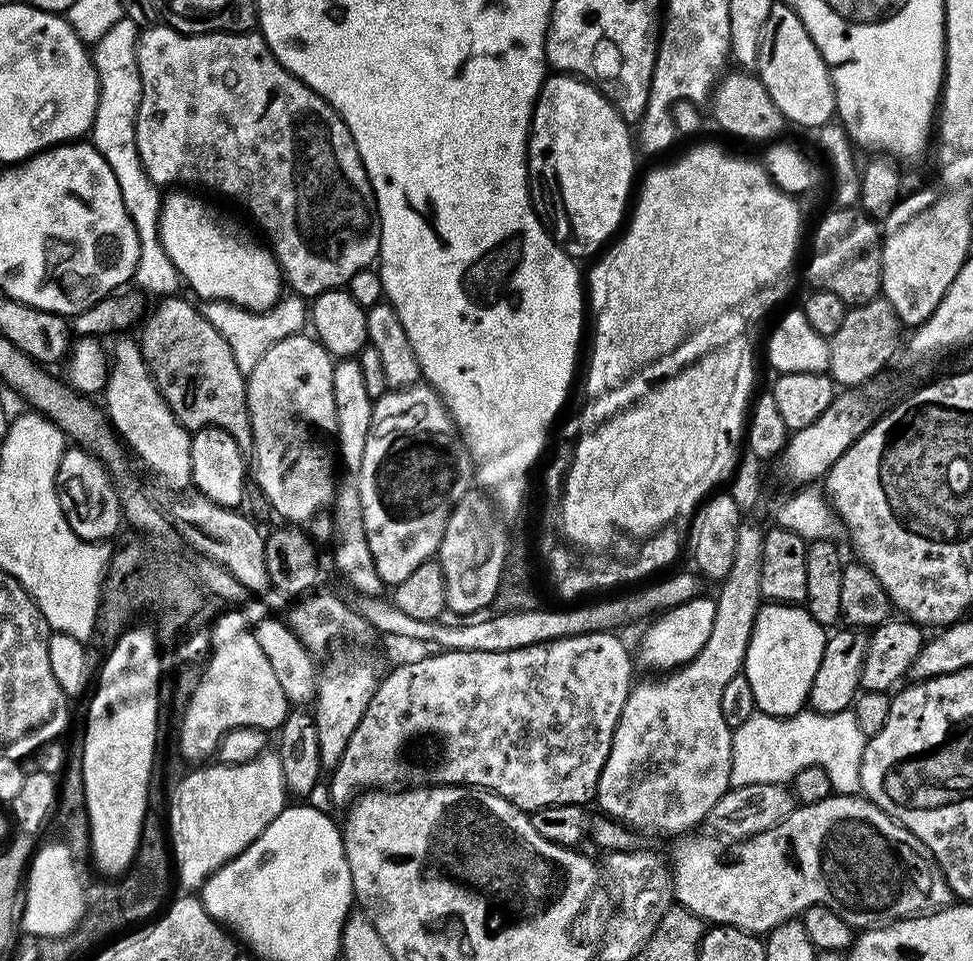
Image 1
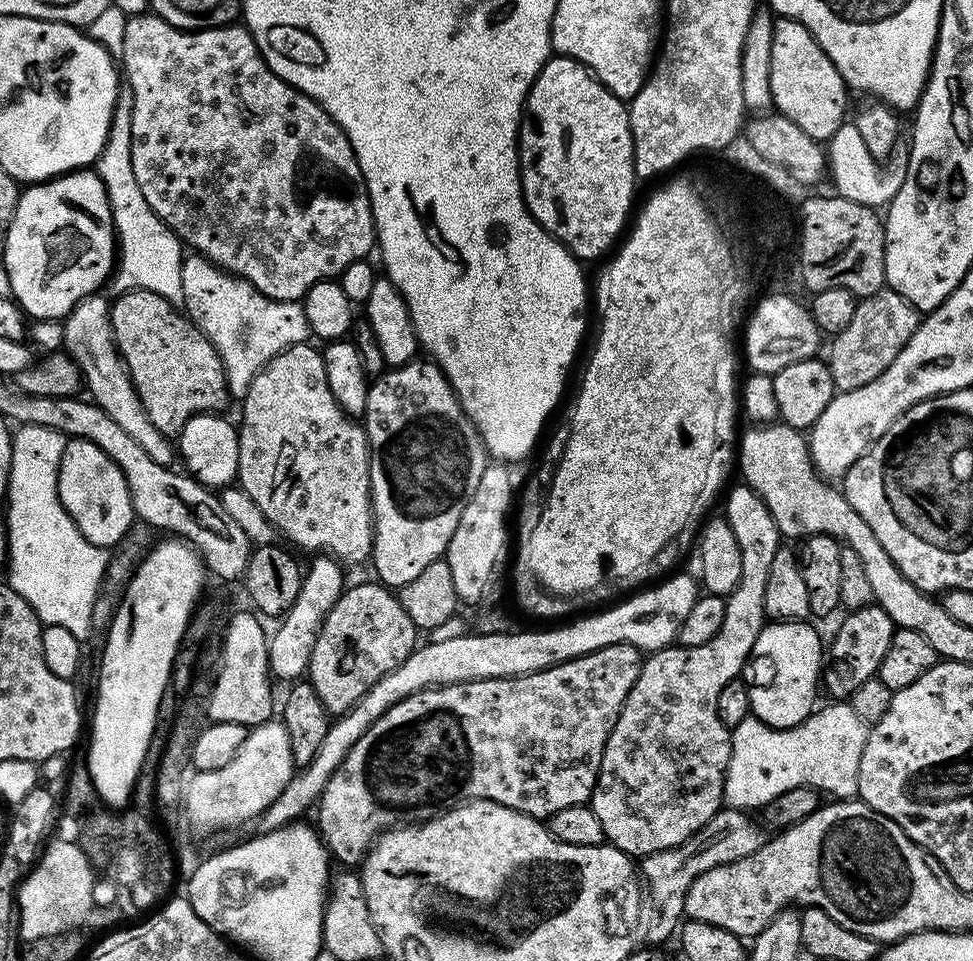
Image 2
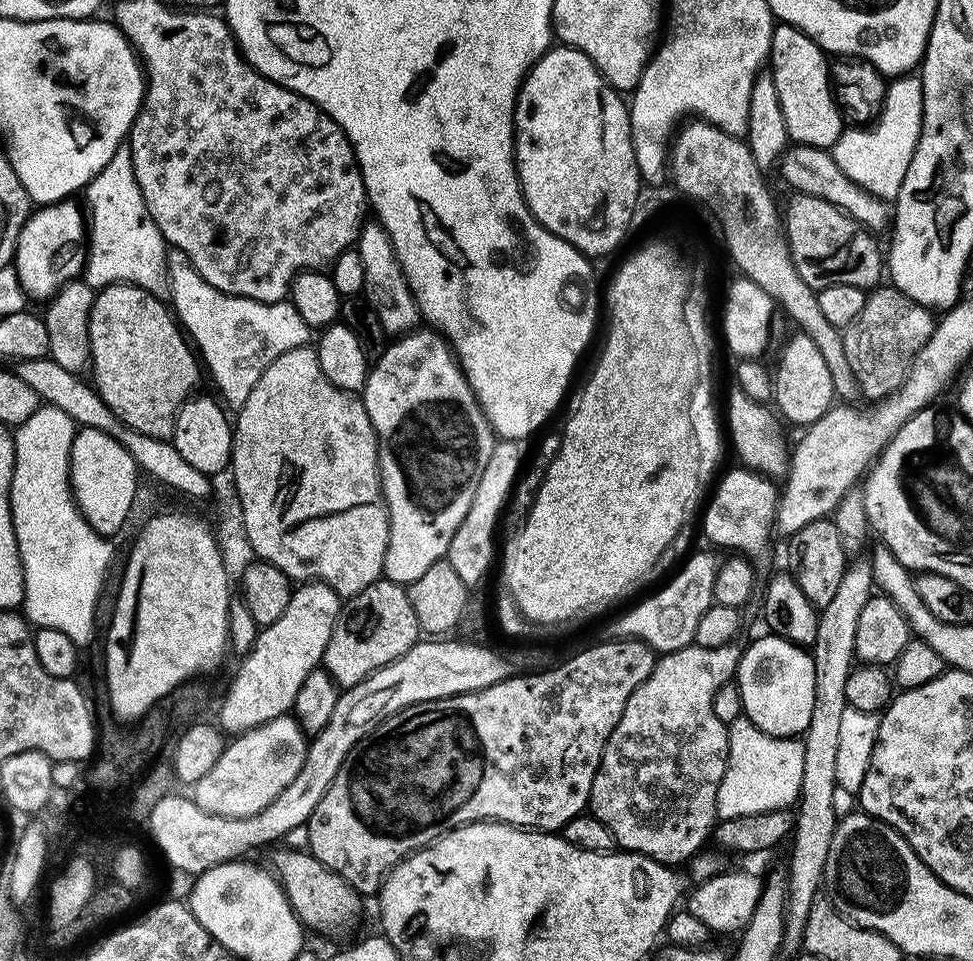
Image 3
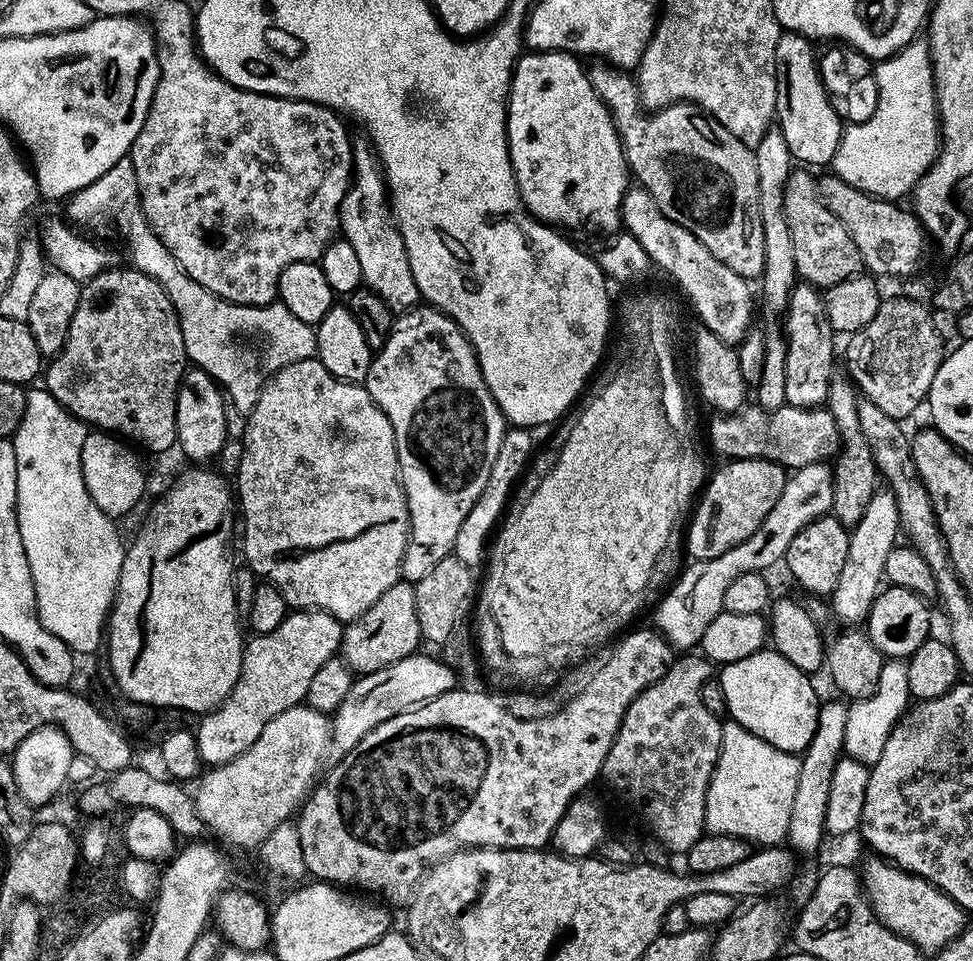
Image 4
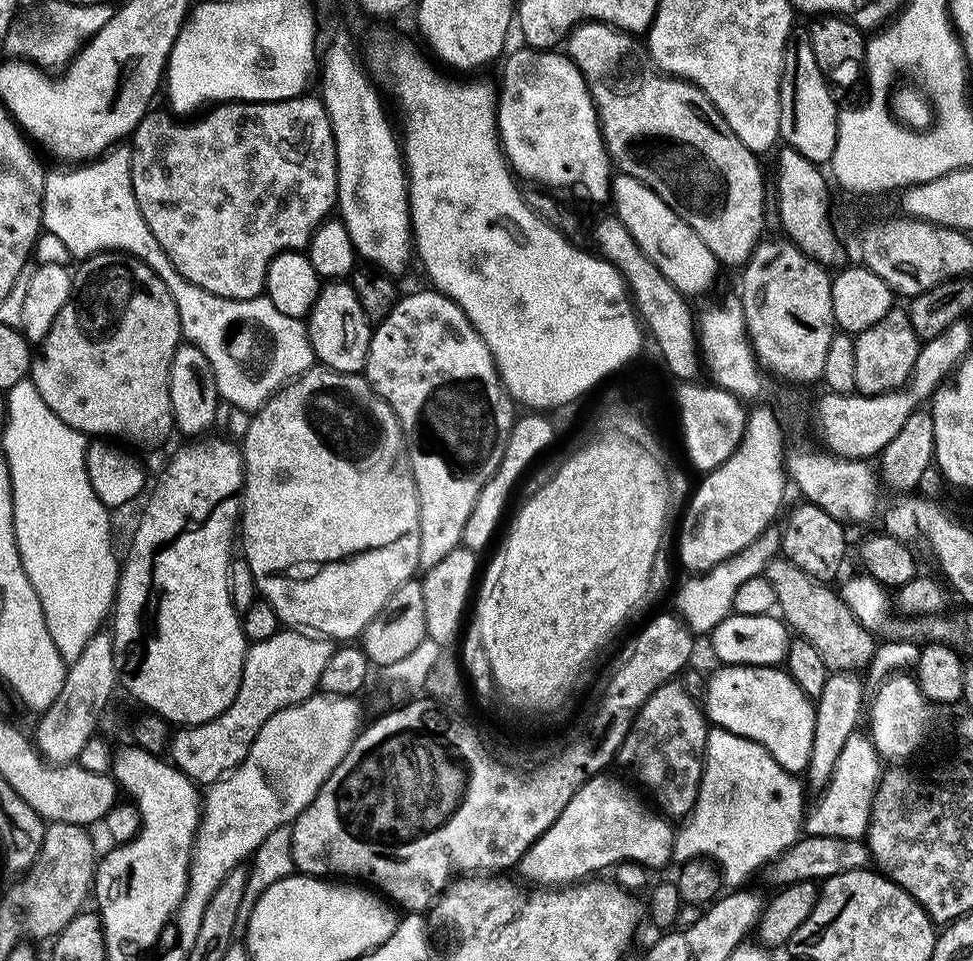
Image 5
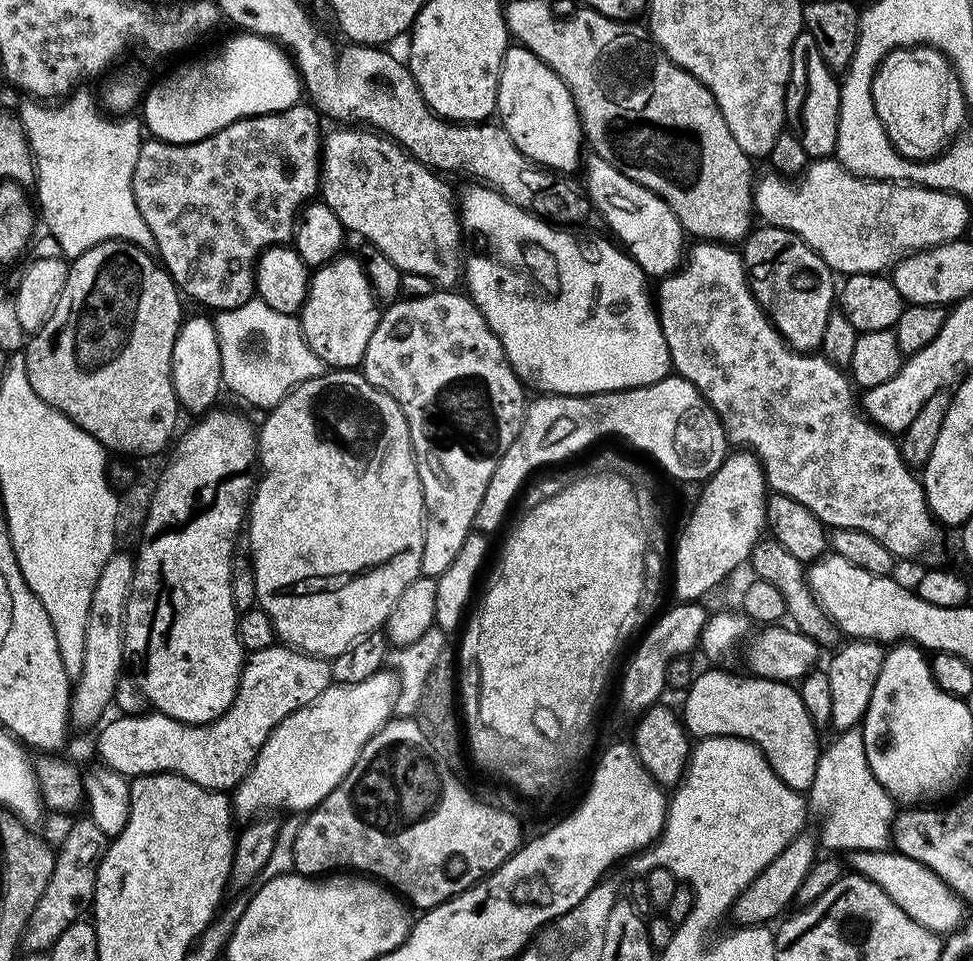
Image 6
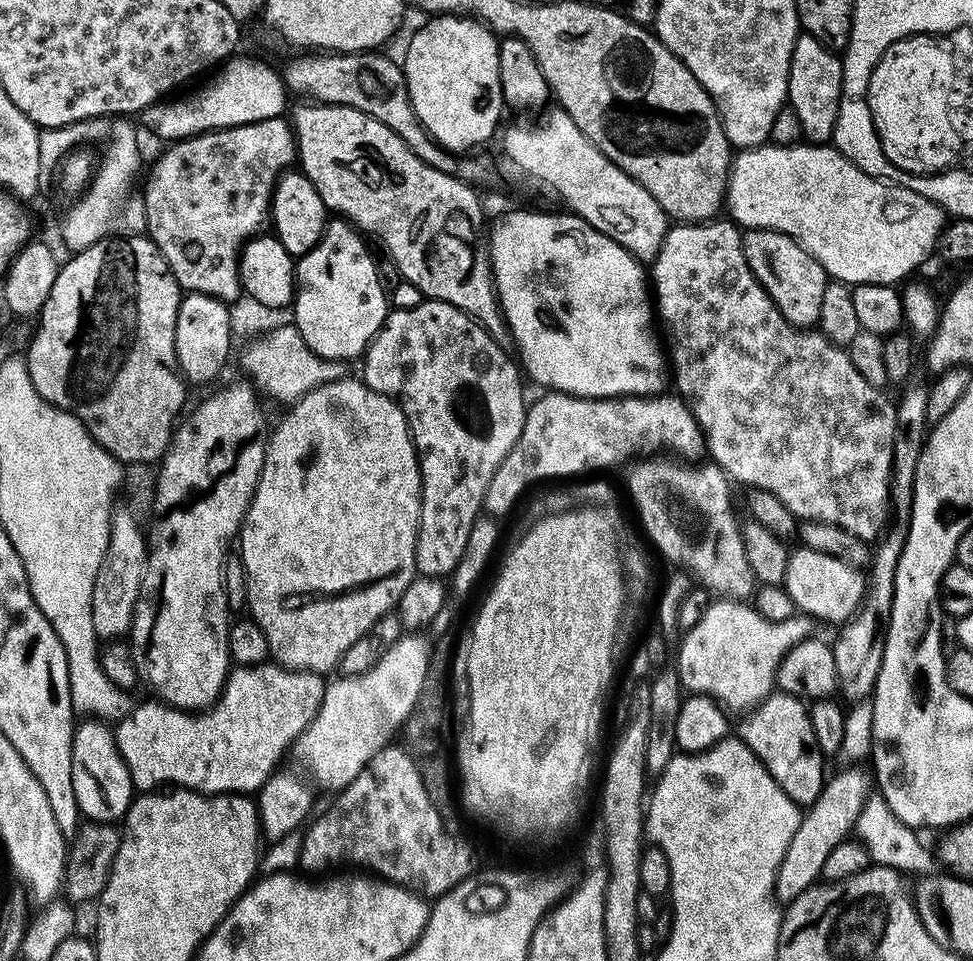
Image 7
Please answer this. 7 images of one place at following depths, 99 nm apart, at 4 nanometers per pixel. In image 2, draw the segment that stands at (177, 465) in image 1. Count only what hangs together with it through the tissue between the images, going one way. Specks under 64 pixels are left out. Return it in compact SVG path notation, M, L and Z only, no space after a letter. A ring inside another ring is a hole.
M104 294L86 297L72 307L72 311L63 317L62 323L64 325L63 347L80 367L86 392L88 388L87 395L99 408L106 410L106 414L110 414L110 418L114 418L114 422L118 422L118 426L122 426L122 430L126 430L126 434L130 434L130 438L134 438L134 442L138 442L138 446L142 446L142 450L146 450L146 454L150 454L154 462L171 465L172 456L174 460L173 441L164 436L158 430L158 426L154 426L154 422L150 422L134 390L128 368L124 365L124 358L116 349L109 297Z

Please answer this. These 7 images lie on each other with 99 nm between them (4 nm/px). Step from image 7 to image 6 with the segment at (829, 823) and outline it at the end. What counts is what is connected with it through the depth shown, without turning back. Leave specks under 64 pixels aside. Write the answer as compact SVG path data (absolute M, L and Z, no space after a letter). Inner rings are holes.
M808 835L795 836L786 846L786 850L782 850L782 854L778 854L778 858L774 858L774 862L770 862L770 866L766 866L766 870L762 870L758 878L754 878L750 886L746 886L746 890L742 890L742 894L730 909L731 919L736 919L737 925L764 926L769 923L767 920L775 921L789 911L788 903L791 905L795 901L802 882L806 882L810 866L818 859L817 837Z

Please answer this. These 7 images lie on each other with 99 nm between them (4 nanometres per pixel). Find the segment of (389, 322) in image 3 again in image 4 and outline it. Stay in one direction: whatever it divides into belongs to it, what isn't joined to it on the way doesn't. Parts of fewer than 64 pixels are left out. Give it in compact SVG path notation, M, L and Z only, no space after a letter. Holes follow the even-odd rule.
M360 151L355 153L352 183L340 207L340 232L343 239L348 240L358 253L366 287L378 294L378 298L386 302L393 314L399 314L417 307L422 297L418 282L414 282L414 274L410 271L410 258L406 254L406 242L400 233L400 225L392 214L388 185L381 169L374 163L373 157L369 156Z

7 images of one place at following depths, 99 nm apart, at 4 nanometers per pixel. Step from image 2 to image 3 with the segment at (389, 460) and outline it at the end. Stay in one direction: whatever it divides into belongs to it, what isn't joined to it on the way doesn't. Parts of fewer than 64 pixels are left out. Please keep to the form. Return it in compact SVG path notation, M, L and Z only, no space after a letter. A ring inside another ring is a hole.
M424 326L406 336L393 339L388 349L368 369L368 377L362 389L362 399L366 406L366 414L370 414L370 422L376 431L376 445L378 446L378 462L380 463L380 489L384 492L384 505L388 507L388 545L384 555L383 579L403 584L412 584L414 578L425 572L428 567L434 566L434 562L445 559L448 555L450 538L454 538L454 530L462 526L462 518L466 518L466 510L470 510L470 502L474 502L474 490L478 490L478 481L482 479L482 470L486 470L486 462L490 462L490 454L497 442L497 435L492 431L490 422L474 394L474 390L468 385L464 377L464 371L456 362L456 354L447 340L439 332L431 327Z

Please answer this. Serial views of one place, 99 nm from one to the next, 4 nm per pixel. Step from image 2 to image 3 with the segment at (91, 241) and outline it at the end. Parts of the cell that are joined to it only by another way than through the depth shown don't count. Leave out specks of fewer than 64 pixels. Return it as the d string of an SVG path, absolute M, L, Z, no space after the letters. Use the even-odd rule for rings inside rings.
M75 199L60 200L56 204L37 207L22 226L16 243L14 265L25 293L34 301L47 301L70 280L75 280L88 263L89 229L86 216Z

